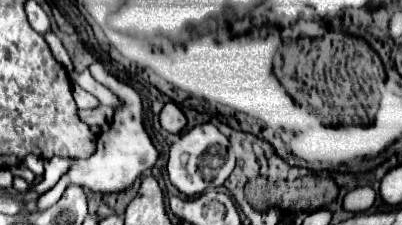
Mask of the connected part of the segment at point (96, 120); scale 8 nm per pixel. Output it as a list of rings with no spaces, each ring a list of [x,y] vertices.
[[[100,106],[100,108],[89,110],[78,110],[78,118],[82,118],[82,121],[88,125],[102,126],[105,123],[111,122],[113,115],[113,109],[108,106]]]

